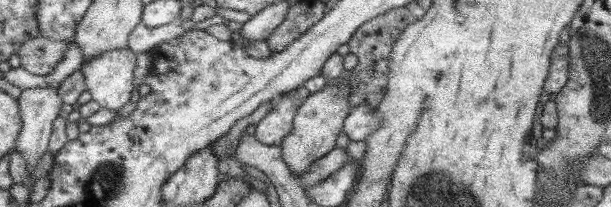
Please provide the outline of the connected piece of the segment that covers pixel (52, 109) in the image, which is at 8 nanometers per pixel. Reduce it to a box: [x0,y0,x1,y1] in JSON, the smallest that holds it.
[18,88,62,175]

